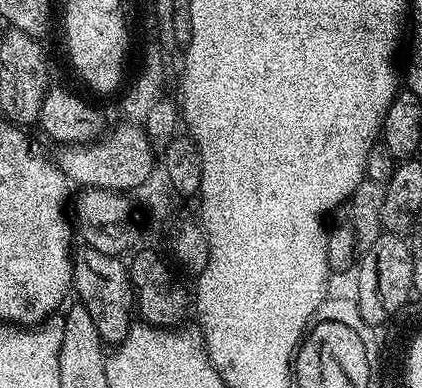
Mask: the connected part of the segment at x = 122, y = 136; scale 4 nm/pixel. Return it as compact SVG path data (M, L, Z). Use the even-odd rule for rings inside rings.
M119 128L113 134L102 133L99 138L88 143L68 143L60 145L53 154L53 161L61 171L69 172L73 178L99 186L133 186L139 184L151 164L150 151L141 132L135 128Z

